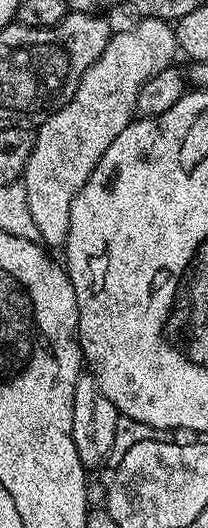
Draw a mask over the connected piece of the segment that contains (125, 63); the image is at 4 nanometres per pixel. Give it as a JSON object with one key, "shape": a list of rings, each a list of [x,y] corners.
{"shape":[[[140,18],[135,22],[137,24],[133,28],[124,28],[121,32],[119,29],[113,33],[108,39],[106,50],[102,50],[90,70],[82,74],[82,82],[78,82],[78,90],[74,90],[70,102],[66,102],[56,113],[45,118],[39,125],[40,133],[35,133],[32,153],[24,167],[22,183],[28,194],[30,214],[40,231],[40,240],[49,249],[63,249],[67,245],[72,200],[90,178],[102,154],[106,154],[110,142],[114,142],[114,138],[118,138],[118,134],[122,134],[122,130],[126,130],[126,126],[132,123],[136,112],[136,96],[140,93],[141,86],[160,71],[173,67],[172,59],[178,56],[176,29],[169,21]]]}

